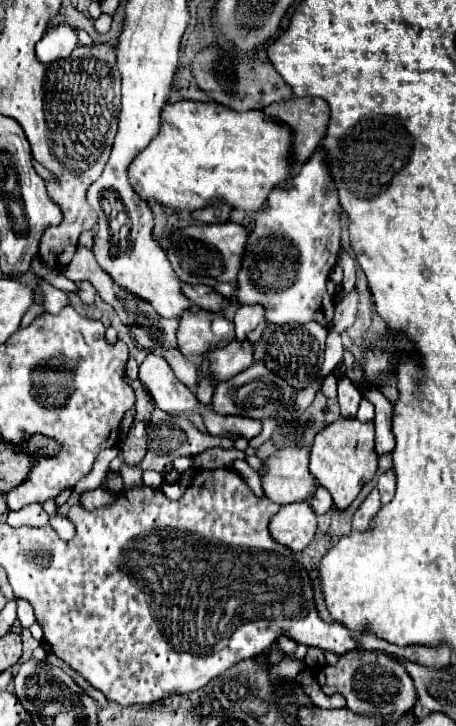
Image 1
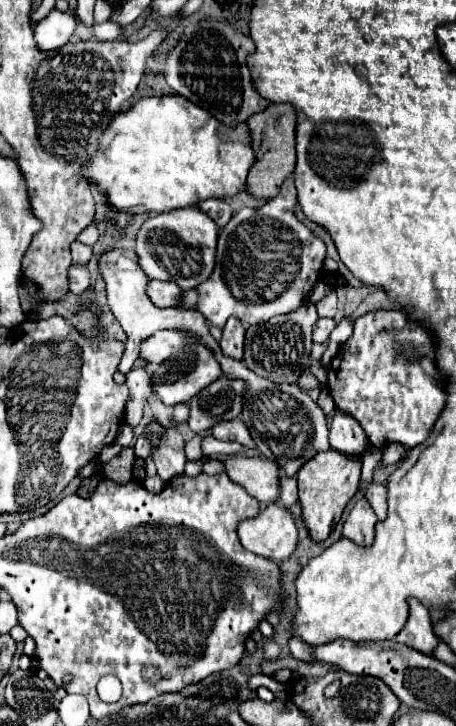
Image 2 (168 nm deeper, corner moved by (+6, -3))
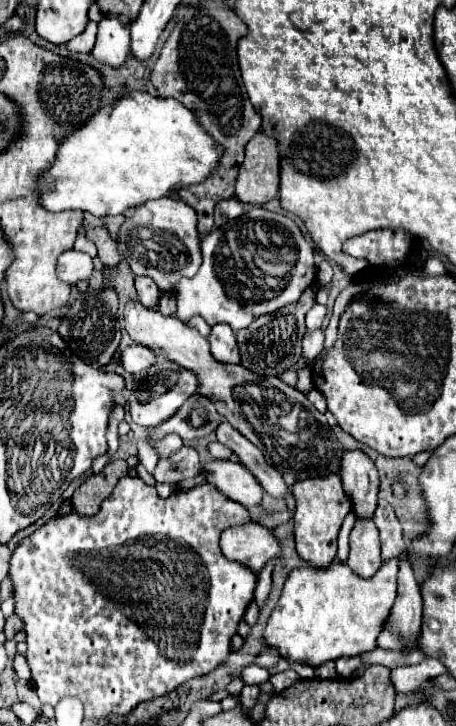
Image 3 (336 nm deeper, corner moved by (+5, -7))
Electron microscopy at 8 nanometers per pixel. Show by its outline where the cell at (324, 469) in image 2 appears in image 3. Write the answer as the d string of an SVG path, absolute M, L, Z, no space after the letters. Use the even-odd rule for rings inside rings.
M331 475L325 479L317 477L317 479L297 481L291 491L297 501L297 509L295 509L295 517L293 517L293 523L295 523L293 537L295 537L297 555L311 567L325 569L327 565L331 565L335 561L337 533L341 529L345 515L351 511L351 499L345 495L345 491L341 487L341 479L337 475Z

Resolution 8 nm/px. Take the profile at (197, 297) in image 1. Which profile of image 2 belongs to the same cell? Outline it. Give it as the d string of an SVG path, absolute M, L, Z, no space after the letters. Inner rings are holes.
M150 281L148 297L158 307L178 307L182 303L182 289L164 281Z

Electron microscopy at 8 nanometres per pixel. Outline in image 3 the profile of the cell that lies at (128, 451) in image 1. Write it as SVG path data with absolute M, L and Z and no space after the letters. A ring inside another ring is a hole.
M113 461L103 467L97 475L87 477L87 481L75 489L71 497L71 507L75 513L83 517L91 517L99 511L99 505L105 497L111 495L113 487L117 485L117 479L127 475L127 463L125 461Z

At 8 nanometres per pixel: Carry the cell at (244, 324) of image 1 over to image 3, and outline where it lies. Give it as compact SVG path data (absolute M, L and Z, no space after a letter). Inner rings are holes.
M225 323L213 325L207 339L211 345L211 355L219 363L239 363L239 349L237 349L235 333L229 325Z

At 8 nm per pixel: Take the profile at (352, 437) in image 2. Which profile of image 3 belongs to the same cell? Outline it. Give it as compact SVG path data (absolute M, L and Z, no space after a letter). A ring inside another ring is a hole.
M347 451L343 455L341 481L345 493L351 497L351 511L357 515L357 519L373 517L379 487L379 477L373 461L363 451Z

